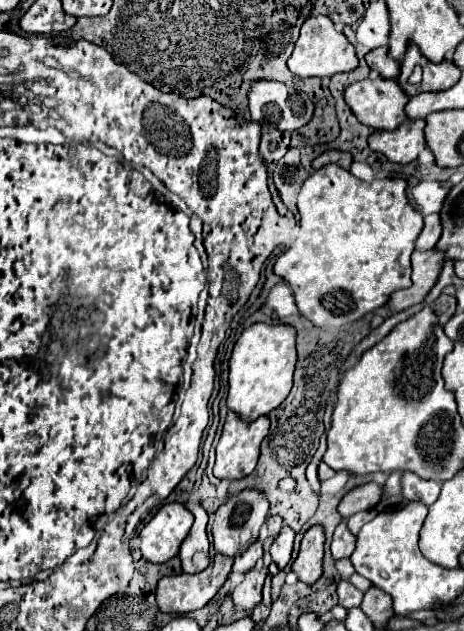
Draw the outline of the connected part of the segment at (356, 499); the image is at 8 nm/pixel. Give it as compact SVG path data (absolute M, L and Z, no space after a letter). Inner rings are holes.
M366 483L366 485L360 485L356 489L352 489L342 501L340 501L340 515L342 517L350 517L358 511L366 511L366 509L372 509L380 503L382 499L382 493L384 493L384 485L376 485L376 483Z

